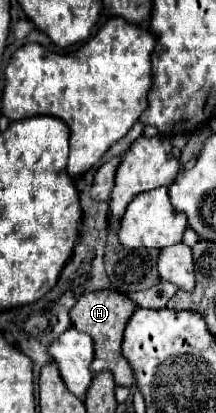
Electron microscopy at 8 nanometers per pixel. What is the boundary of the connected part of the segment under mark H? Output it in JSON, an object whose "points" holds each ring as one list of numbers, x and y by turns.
{"points":[[97,290,97,292,83,294,77,300,77,304,71,308,73,326,79,332,87,332,95,342,95,360,91,364,91,370,93,372,101,372,101,370,113,372,117,386,131,386,133,384,133,370,121,354,123,330,125,330,129,318,133,316,133,310,137,310,137,304,131,298,127,298,115,290]]}

